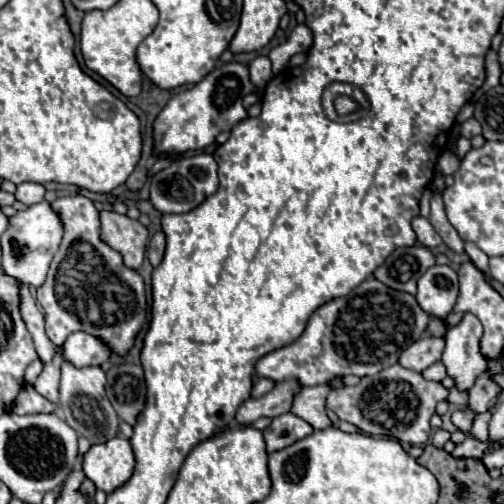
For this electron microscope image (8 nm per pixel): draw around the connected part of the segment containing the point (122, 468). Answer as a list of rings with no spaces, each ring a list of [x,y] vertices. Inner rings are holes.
[[[114,436],[104,444],[94,444],[82,456],[82,468],[96,488],[110,492],[126,482],[134,470],[134,452],[126,438]]]

